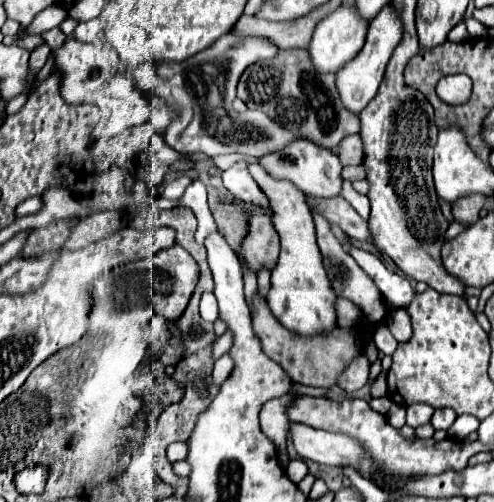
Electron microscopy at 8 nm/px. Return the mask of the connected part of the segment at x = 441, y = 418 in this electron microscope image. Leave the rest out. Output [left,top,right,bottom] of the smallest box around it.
[432,408,456,430]

